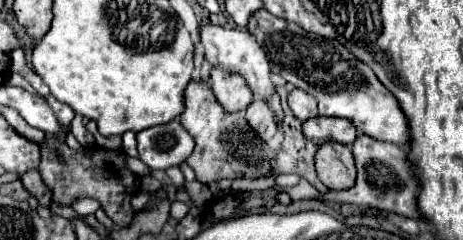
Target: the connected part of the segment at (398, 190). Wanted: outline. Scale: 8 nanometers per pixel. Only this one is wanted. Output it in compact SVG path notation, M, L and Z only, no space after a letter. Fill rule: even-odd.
M358 133L356 141L352 143L352 149L354 149L354 159L356 159L356 169L358 169L356 185L352 189L326 193L326 199L336 201L336 203L350 203L358 207L374 207L378 211L420 219L420 213L416 209L418 183L414 183L410 175L412 171L410 171L410 165L406 163L406 149L388 141L368 137L364 133Z

